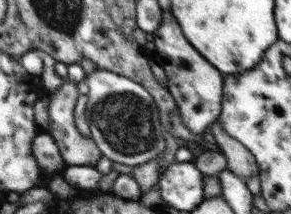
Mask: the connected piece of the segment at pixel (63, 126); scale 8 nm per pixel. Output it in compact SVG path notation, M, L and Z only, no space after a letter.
M66 79L61 87L47 92L47 95L50 98L48 112L51 124L45 132L57 142L61 159L67 166L96 167L102 151L99 151L92 137L81 136L75 126L73 109L80 95L77 86Z

